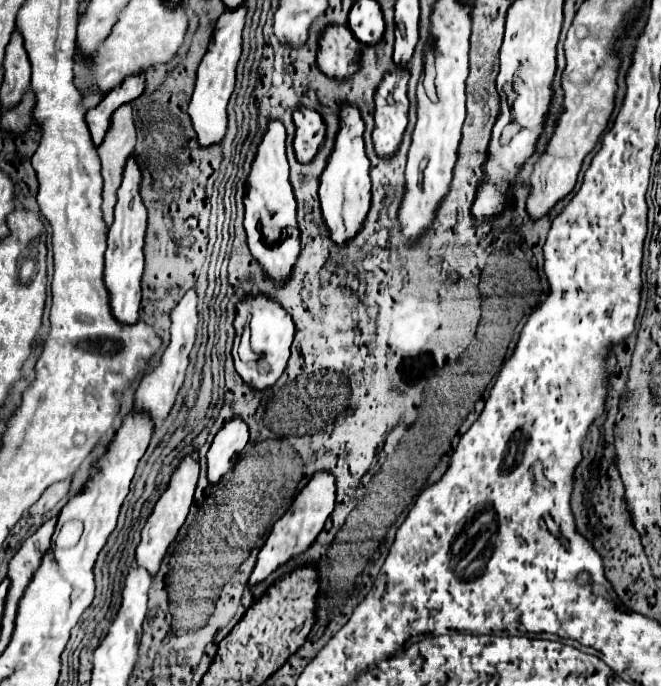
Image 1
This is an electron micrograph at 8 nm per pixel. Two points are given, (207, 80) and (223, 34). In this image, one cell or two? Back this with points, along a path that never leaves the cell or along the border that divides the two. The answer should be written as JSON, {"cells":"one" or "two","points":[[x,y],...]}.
{"cells":"one","points":[[214,62]]}

